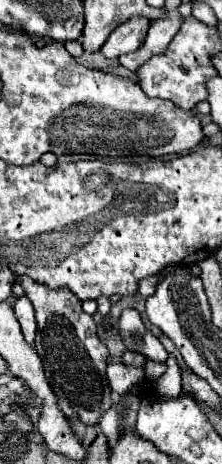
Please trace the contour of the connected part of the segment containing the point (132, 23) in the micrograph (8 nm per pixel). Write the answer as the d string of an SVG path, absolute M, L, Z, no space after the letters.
M130 17L126 23L122 23L110 33L108 41L102 45L100 51L106 57L120 57L124 53L132 53L144 43L148 29L150 29L150 19Z

